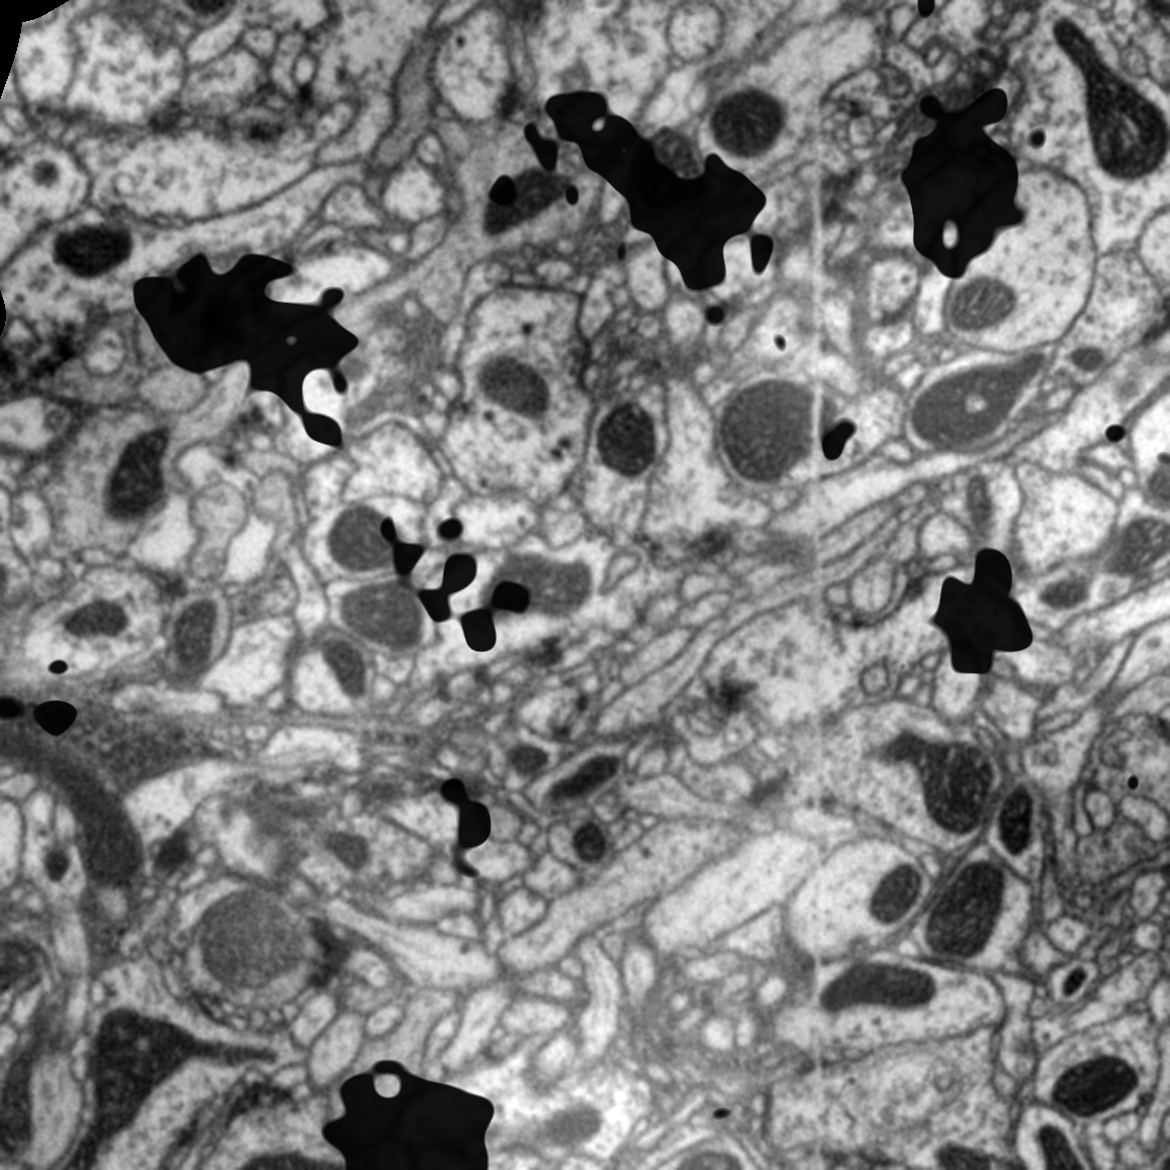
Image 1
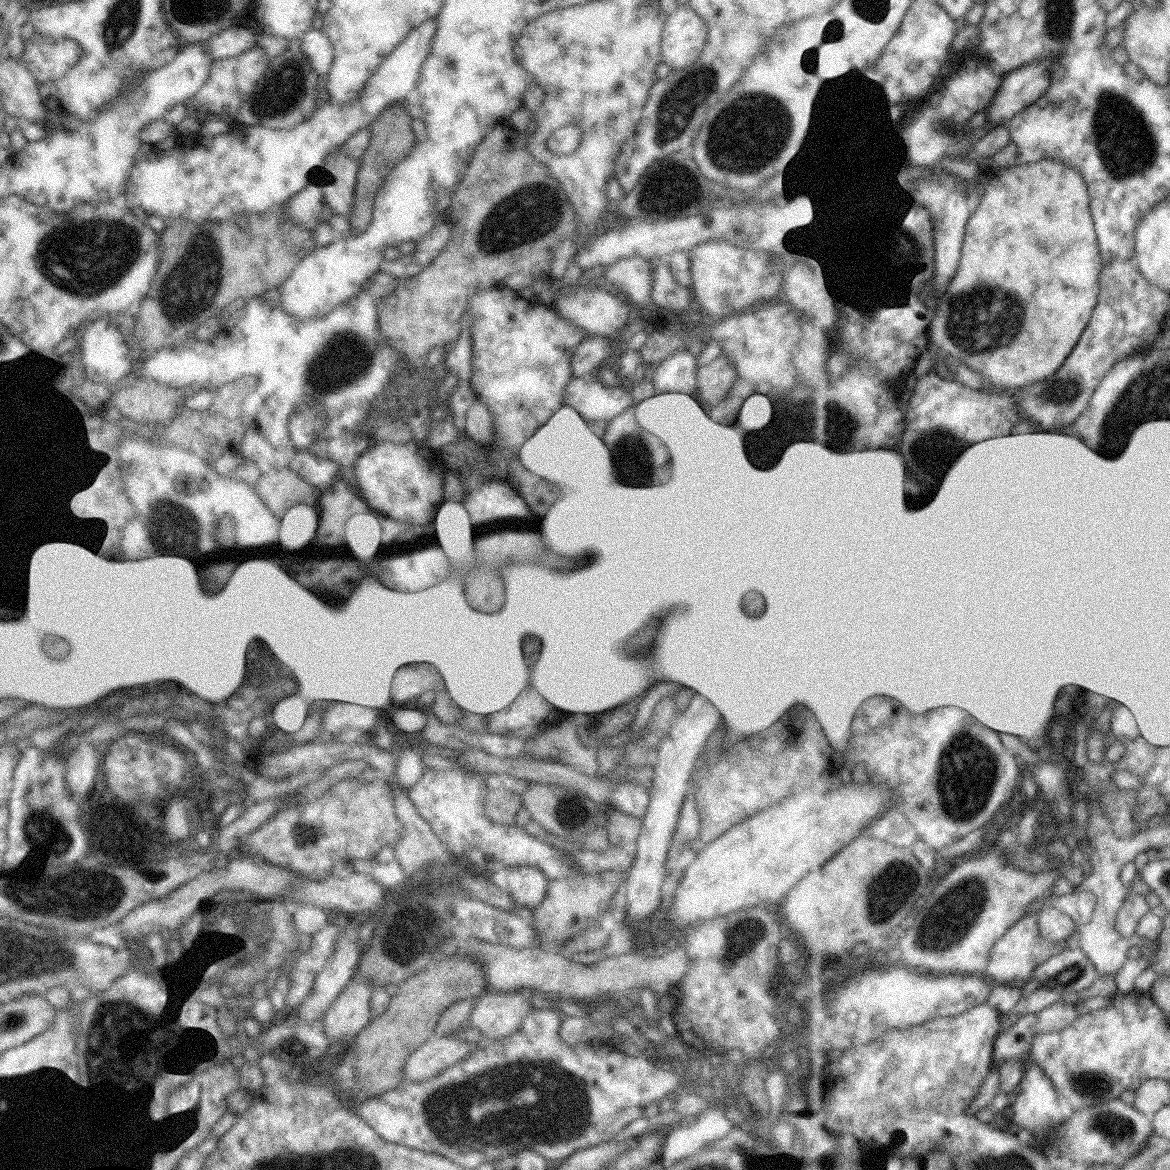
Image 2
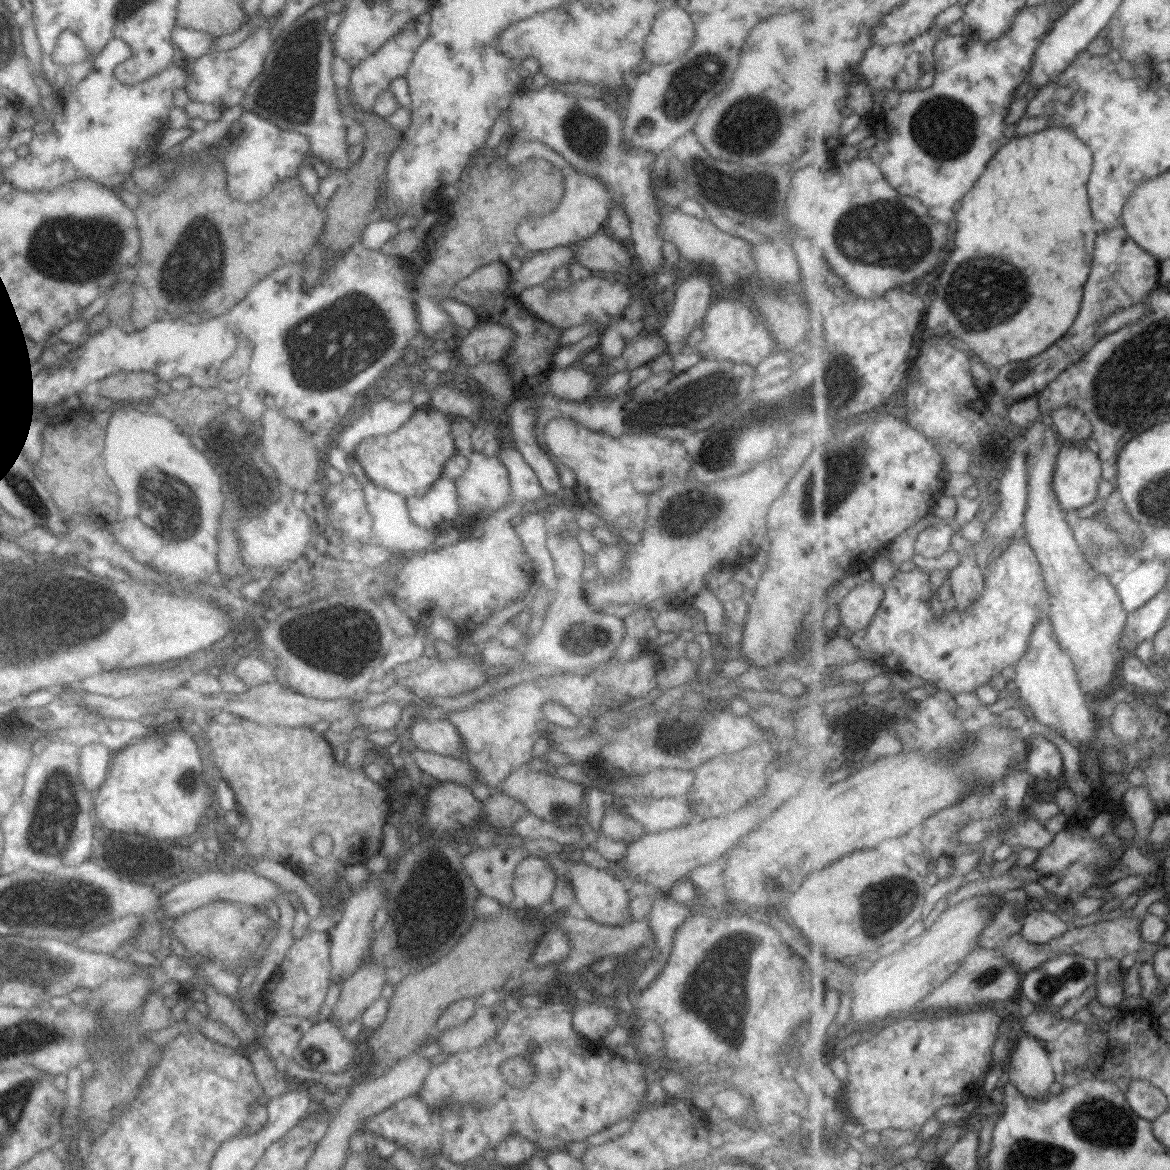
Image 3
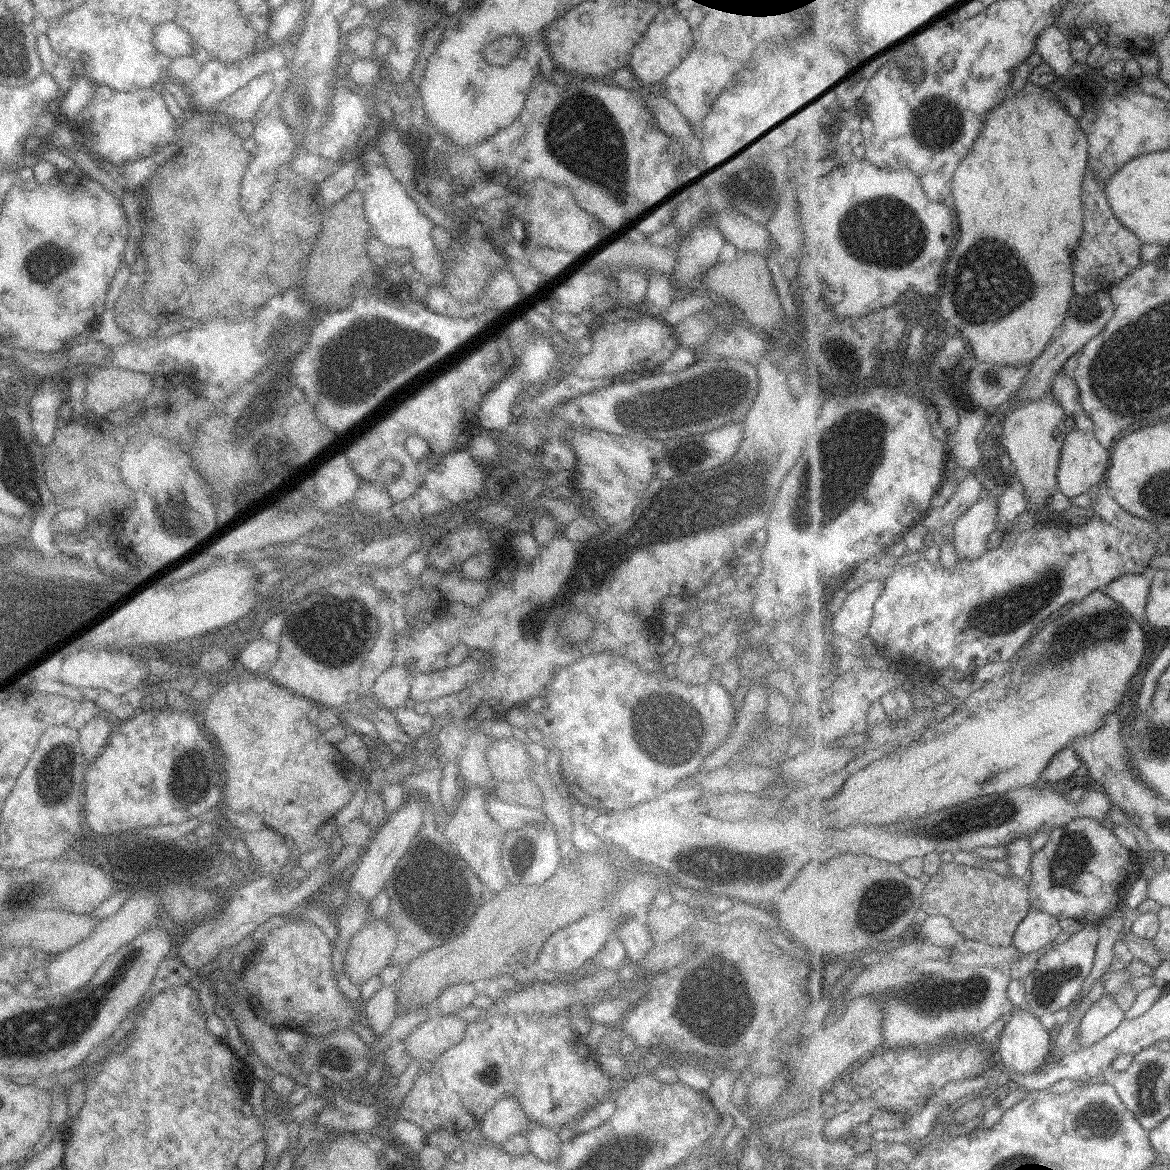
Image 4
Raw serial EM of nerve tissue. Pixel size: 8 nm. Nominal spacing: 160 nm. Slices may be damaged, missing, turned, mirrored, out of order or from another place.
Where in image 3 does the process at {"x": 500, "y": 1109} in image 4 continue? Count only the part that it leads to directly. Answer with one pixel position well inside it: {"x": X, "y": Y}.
{"x": 513, "y": 1152}

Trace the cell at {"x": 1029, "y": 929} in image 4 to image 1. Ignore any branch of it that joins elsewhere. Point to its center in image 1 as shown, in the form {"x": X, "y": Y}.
{"x": 1068, "y": 933}

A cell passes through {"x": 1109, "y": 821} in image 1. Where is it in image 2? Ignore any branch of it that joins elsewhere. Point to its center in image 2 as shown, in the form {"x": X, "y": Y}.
{"x": 1095, "y": 906}

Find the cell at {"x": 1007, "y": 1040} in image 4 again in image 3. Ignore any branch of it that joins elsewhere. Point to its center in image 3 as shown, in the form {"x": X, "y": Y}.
{"x": 1031, "y": 1071}

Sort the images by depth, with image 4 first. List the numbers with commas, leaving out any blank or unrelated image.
4, 3, 2, 1

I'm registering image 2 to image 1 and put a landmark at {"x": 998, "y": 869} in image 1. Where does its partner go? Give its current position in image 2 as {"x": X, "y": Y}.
{"x": 997, "y": 862}

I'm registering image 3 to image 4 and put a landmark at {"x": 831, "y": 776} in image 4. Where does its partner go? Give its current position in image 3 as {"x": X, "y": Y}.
{"x": 833, "y": 778}

